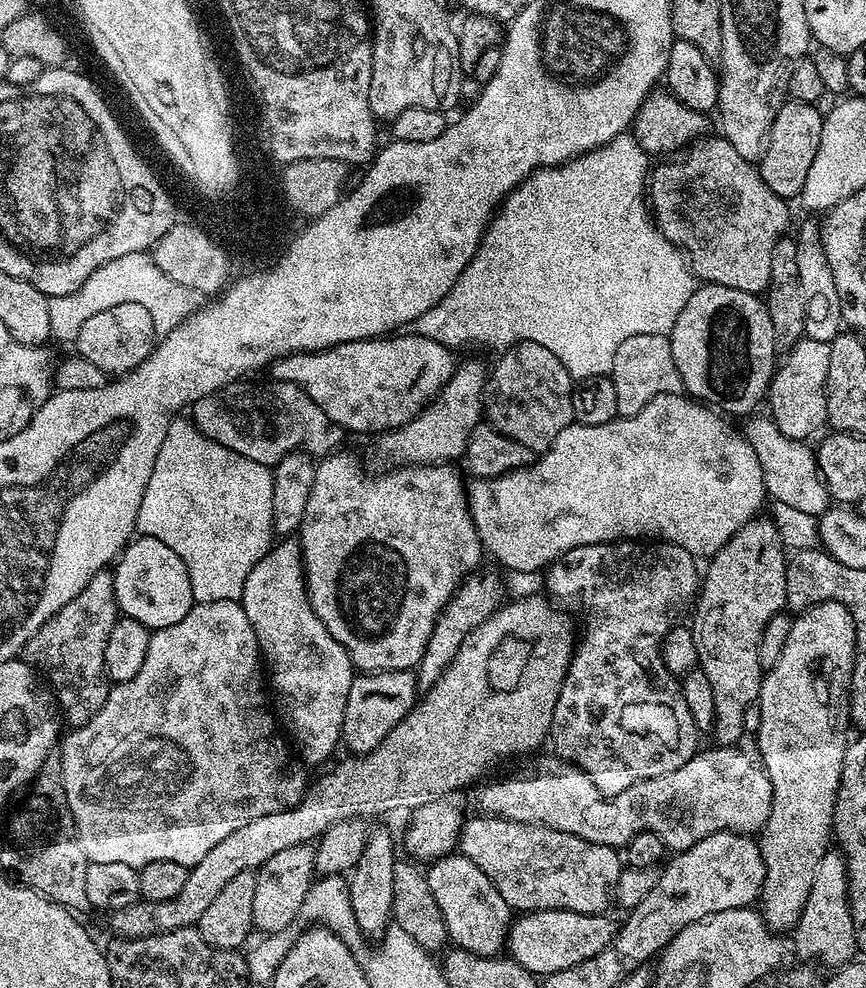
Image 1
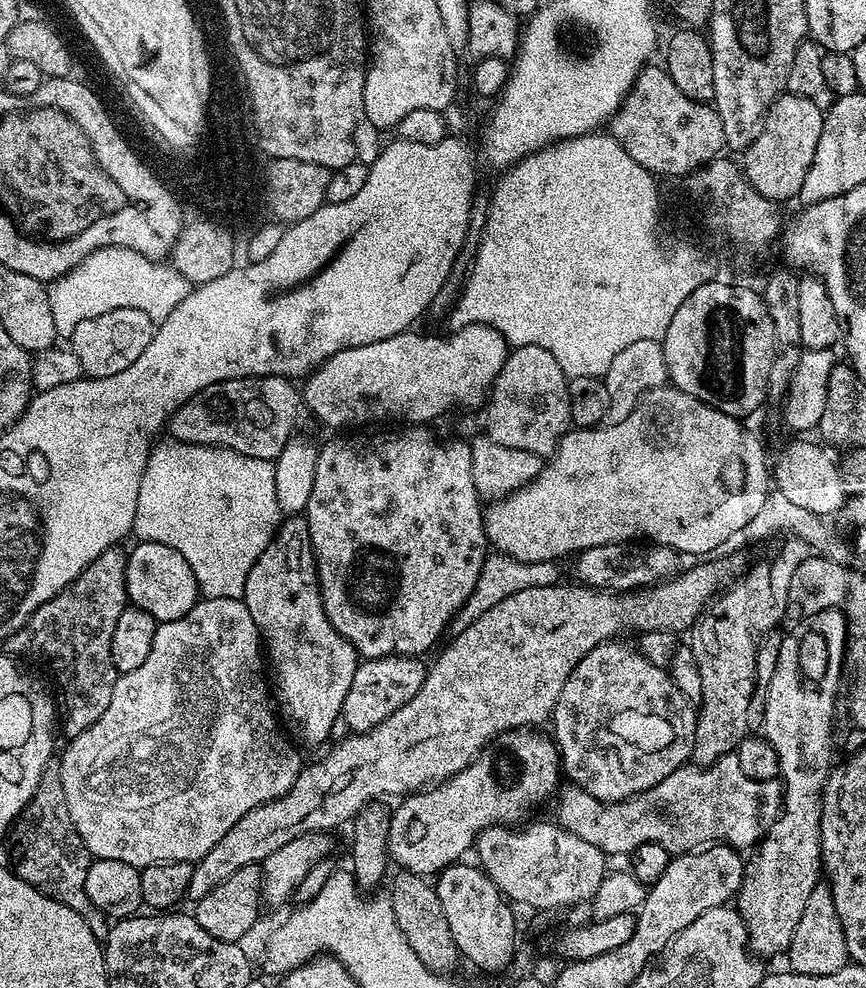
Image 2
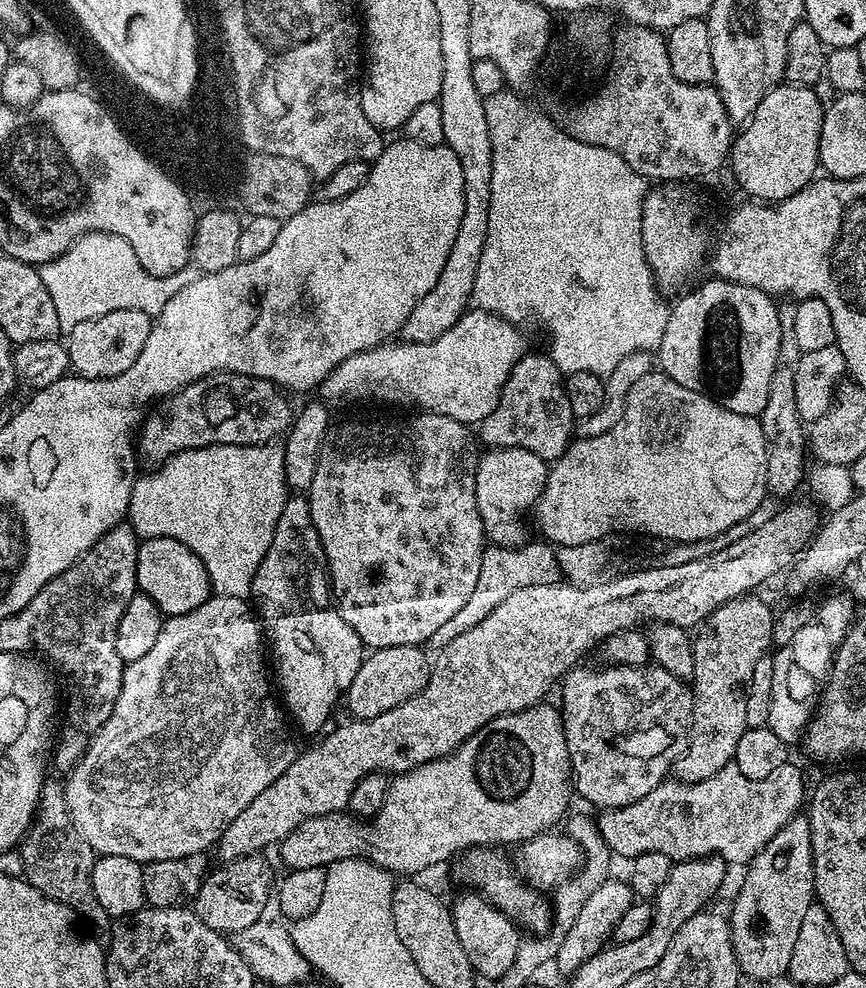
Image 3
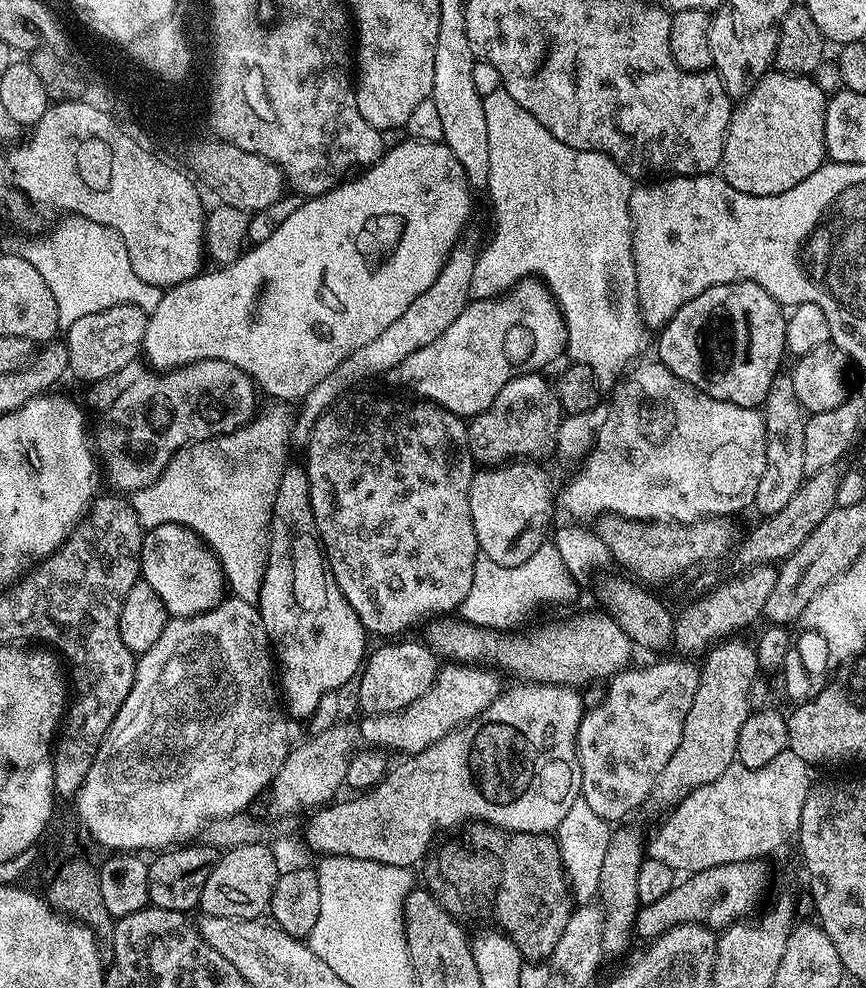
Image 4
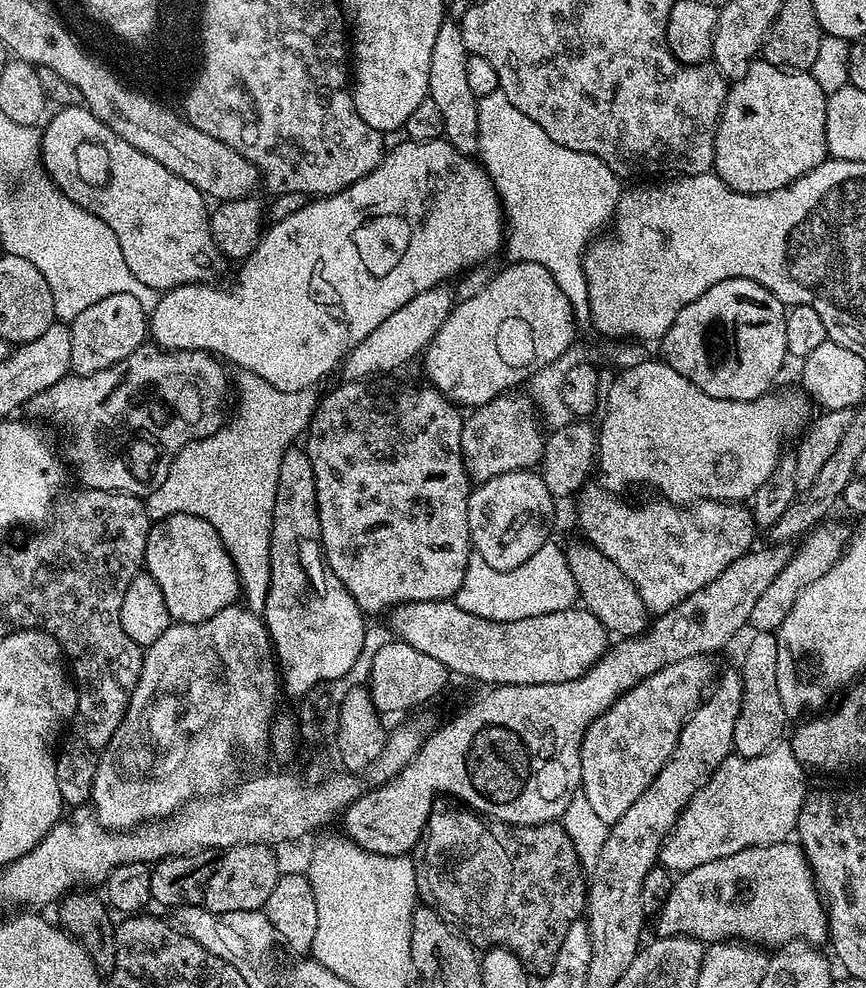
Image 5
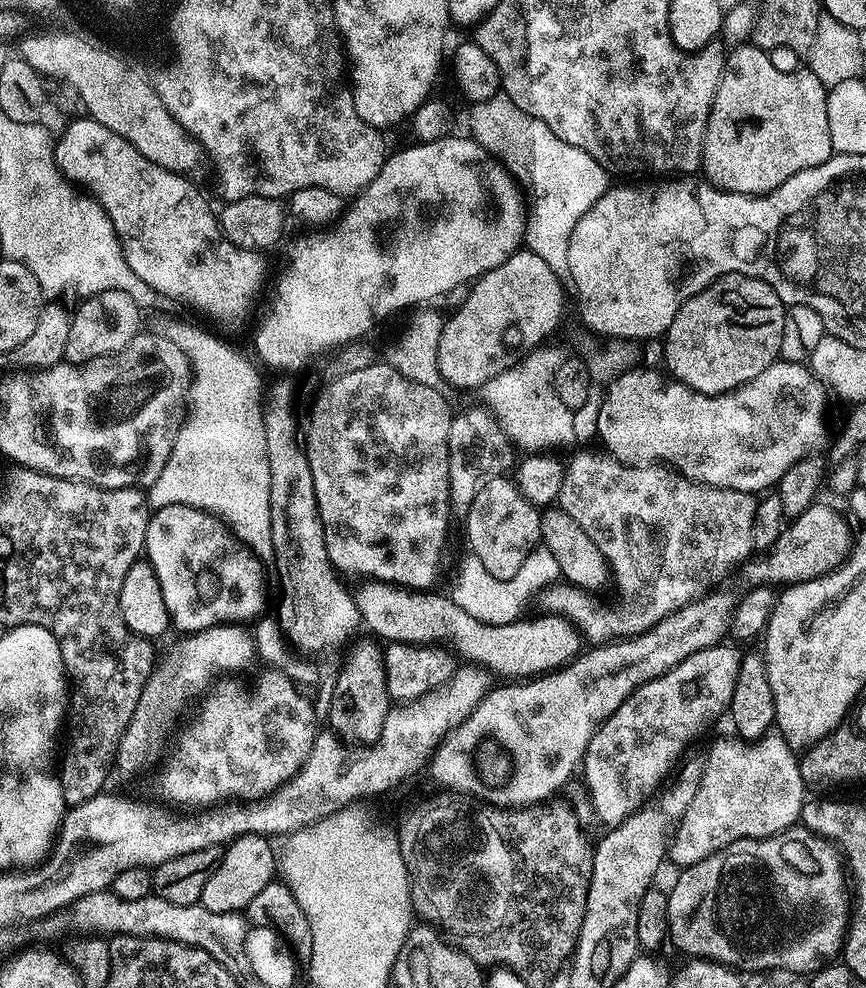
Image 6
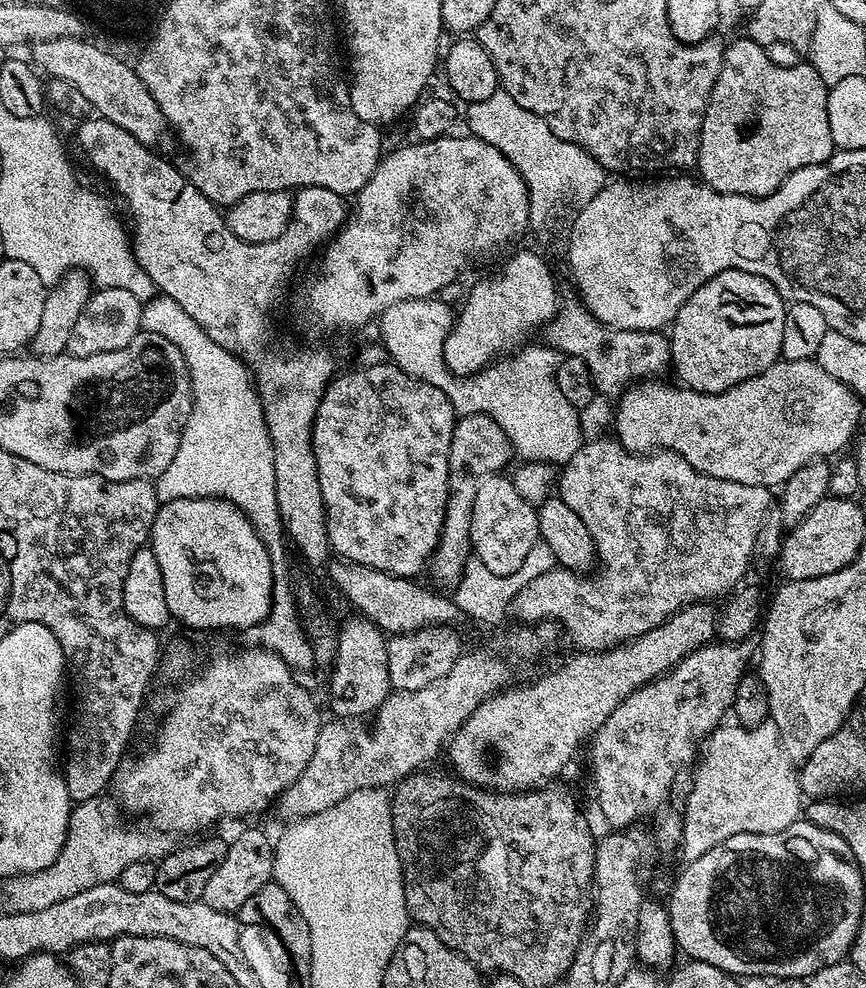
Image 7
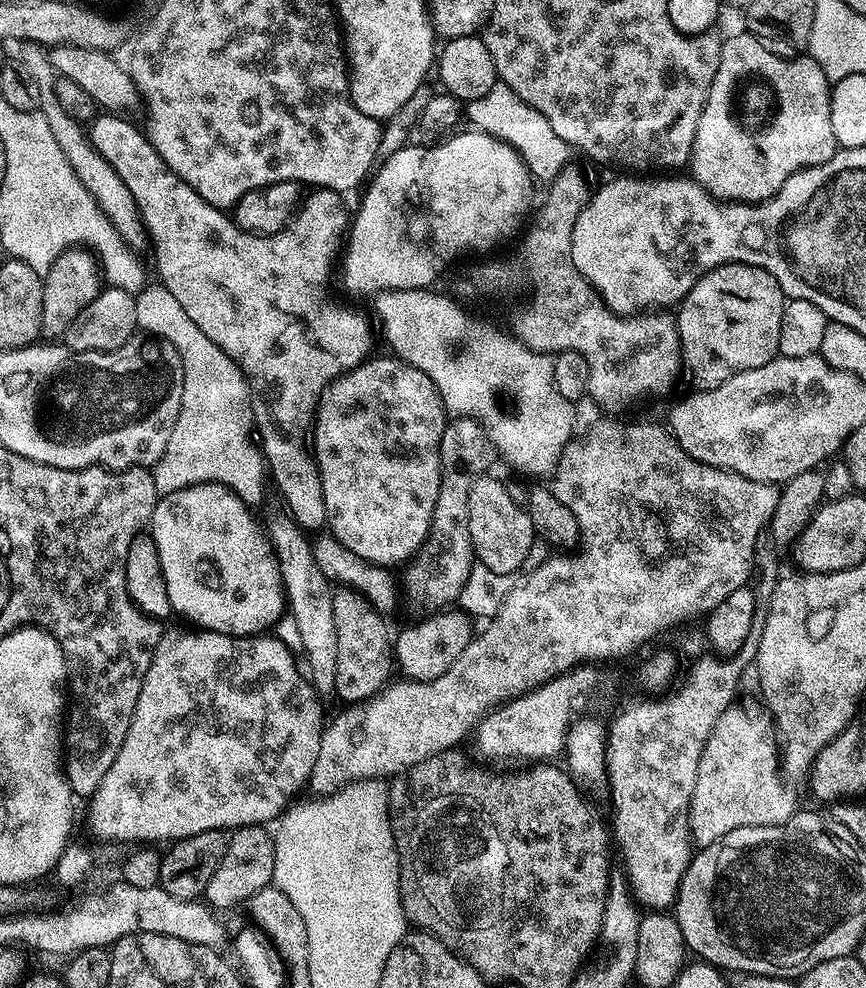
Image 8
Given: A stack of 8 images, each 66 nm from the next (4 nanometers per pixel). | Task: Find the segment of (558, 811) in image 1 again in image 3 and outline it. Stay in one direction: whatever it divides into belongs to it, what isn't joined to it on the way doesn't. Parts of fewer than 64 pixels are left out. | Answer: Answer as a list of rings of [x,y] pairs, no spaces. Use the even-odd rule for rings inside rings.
[[[731,763],[718,770],[714,778],[706,778],[706,782],[685,784],[675,778],[665,779],[664,783],[650,790],[646,798],[638,798],[638,802],[622,806],[618,811],[601,811],[597,815],[600,817],[595,817],[594,827],[606,842],[608,851],[617,857],[635,858],[641,856],[643,852],[657,852],[666,854],[673,862],[679,862],[701,860],[703,856],[718,856],[729,865],[744,866],[764,849],[766,842],[770,842],[770,838],[774,838],[774,834],[778,834],[782,826],[786,826],[786,822],[796,817],[805,800],[804,776],[794,765],[777,763],[771,769],[768,778],[751,781],[738,770],[736,764]]]

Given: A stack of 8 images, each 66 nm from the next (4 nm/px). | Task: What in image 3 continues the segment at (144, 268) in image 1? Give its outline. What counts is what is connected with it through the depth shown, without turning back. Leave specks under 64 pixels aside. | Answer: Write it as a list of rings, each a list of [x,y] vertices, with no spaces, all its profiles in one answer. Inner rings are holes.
[[[85,232],[64,251],[63,256],[39,265],[42,282],[50,290],[54,310],[58,310],[61,329],[78,326],[78,322],[90,322],[90,318],[102,318],[110,310],[142,310],[142,314],[155,317],[182,290],[182,286],[194,279],[191,271],[175,272],[167,288],[159,276],[152,276],[138,262],[130,242],[118,238],[113,232]]]

